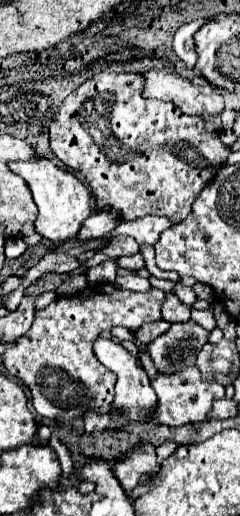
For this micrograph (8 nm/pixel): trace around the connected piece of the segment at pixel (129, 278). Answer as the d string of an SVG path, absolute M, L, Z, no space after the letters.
M125 275L125 277L117 277L117 281L115 281L119 287L123 287L123 289L129 289L129 291L149 291L151 289L151 285L149 285L149 281L147 279L143 279L143 277L139 277L139 275Z

